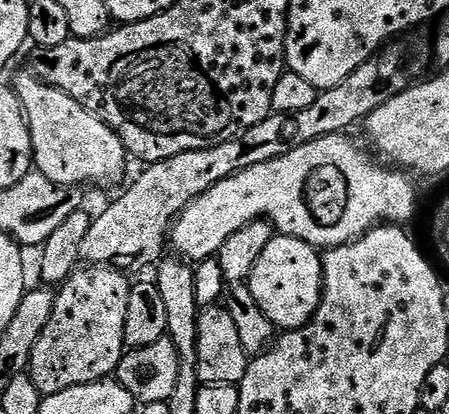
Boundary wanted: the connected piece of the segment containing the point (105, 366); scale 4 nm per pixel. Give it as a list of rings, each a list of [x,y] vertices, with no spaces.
[[[80,266],[59,285],[50,322],[32,351],[30,375],[41,397],[79,384],[95,384],[115,373],[126,351],[126,302],[132,289],[123,274],[116,266]]]

